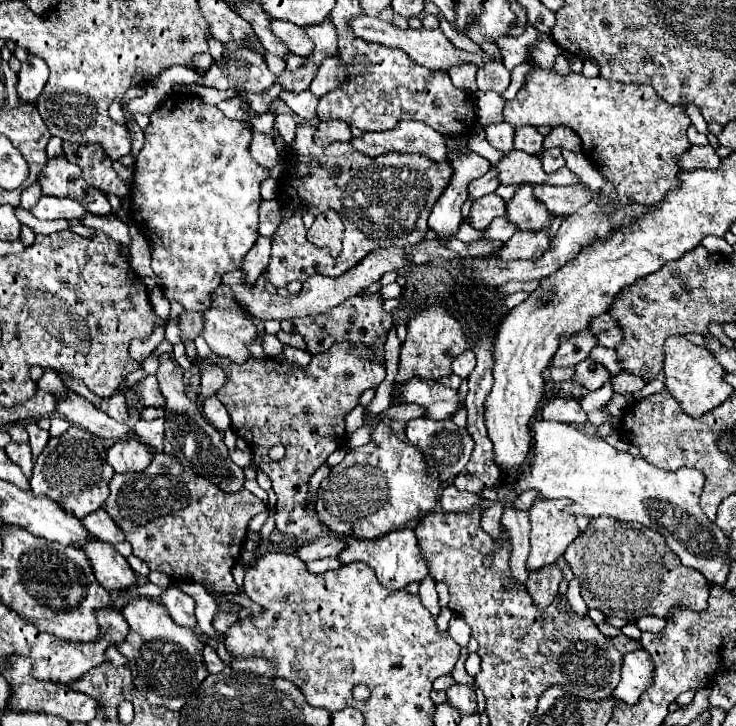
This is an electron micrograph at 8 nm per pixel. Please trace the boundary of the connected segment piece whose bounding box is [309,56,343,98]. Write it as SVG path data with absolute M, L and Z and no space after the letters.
M333 56L333 58L327 58L323 60L323 64L319 66L317 70L317 76L313 78L309 90L321 98L323 94L331 92L331 88L335 88L335 84L339 84L339 80L343 78L343 68L339 68L339 58Z

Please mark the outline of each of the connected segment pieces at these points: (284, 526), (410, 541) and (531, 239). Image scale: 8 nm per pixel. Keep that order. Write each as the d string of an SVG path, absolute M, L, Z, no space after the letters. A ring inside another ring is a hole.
M201 336L195 340L195 348L201 358L213 360L227 374L227 384L217 390L217 398L231 416L233 432L249 444L255 466L273 482L273 492L277 494L277 530L293 534L301 542L313 540L323 528L315 512L303 510L307 482L327 456L345 444L343 416L359 404L361 392L377 388L383 382L385 366L375 360L375 348L353 342L333 344L327 352L315 354L303 370L293 370L277 358L255 360L251 356L245 364L233 364L211 352ZM275 444L285 446L285 456L279 462L269 458L269 450Z
M411 528L393 530L387 536L377 538L377 540L357 540L351 536L343 536L343 542L345 542L345 548L337 556L339 562L341 564L353 564L353 562L367 564L369 568L373 568L377 572L377 580L391 590L405 588L411 582L421 582L429 574L427 564L425 564L423 556L419 554L419 548L417 548L415 532Z
M545 226L543 230L535 230L535 232L519 230L509 242L505 242L505 246L499 250L499 256L503 256L503 260L535 258L535 256L541 256L545 250L549 250L549 246L551 246L549 226Z

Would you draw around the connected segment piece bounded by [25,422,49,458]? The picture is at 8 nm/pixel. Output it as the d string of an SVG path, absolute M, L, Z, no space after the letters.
M29 422L27 426L27 432L29 432L29 442L31 442L31 450L33 450L33 458L37 458L41 454L41 450L45 448L47 440L49 440L49 432L39 428L35 422Z

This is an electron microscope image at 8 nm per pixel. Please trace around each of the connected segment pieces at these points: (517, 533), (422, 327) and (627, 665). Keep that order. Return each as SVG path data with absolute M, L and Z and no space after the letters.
M505 508L501 524L507 533L507 544L510 546L511 578L519 584L525 584L529 578L525 560L529 554L529 520L527 512Z
M429 306L407 322L407 338L401 346L397 382L409 378L437 380L451 374L451 362L465 352L465 334L459 320L443 306Z
M635 650L631 654L625 654L621 666L621 680L613 690L613 698L625 702L627 706L633 706L639 700L641 692L649 686L651 674L653 674L653 664L645 650Z

